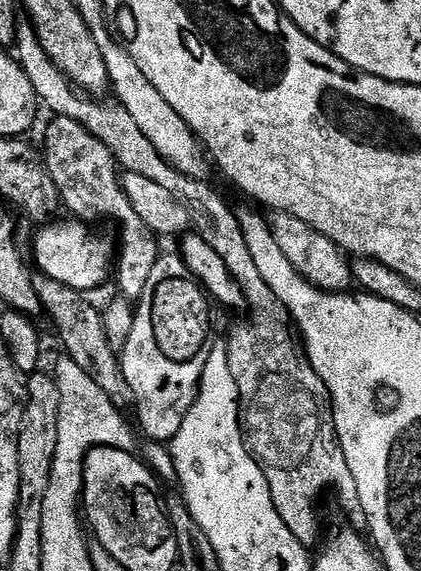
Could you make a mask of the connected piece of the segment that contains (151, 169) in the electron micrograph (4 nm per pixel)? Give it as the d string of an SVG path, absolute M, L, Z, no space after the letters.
M29 24L18 27L16 57L28 80L32 80L39 103L45 109L47 106L51 115L76 120L114 153L125 173L148 176L148 180L156 180L156 184L168 188L172 196L182 199L193 229L208 240L214 251L220 252L220 260L224 260L232 280L236 280L242 289L245 309L250 309L250 319L240 323L231 332L230 338L225 339L228 368L232 368L238 389L242 441L256 460L260 472L264 472L268 492L272 492L272 504L276 504L276 512L280 512L280 520L284 520L288 532L292 532L292 536L296 536L304 547L319 545L318 501L322 498L322 490L329 486L334 489L347 516L361 523L362 505L356 492L356 480L352 480L352 468L348 468L344 448L340 448L340 440L336 436L330 393L316 368L312 368L306 359L303 343L291 323L288 308L280 304L276 292L268 288L264 276L260 276L260 271L256 269L235 207L230 207L209 186L209 181L186 176L168 164L122 106L105 106L102 100L84 96L66 79L66 73L51 60L48 52L44 52L33 26Z

